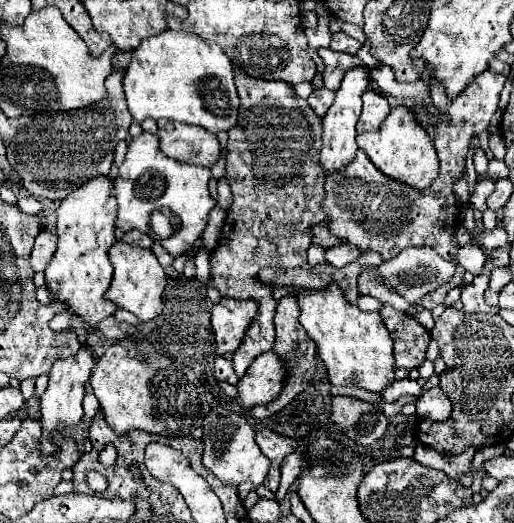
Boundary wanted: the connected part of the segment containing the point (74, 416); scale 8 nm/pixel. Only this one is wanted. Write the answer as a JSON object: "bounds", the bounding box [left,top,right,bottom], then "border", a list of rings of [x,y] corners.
{"bounds":[41,345,95,453],"border":[[[81,345],[81,349],[67,359],[55,361],[53,369],[49,371],[49,385],[45,389],[45,393],[41,395],[41,423],[43,423],[43,435],[41,435],[41,451],[43,453],[53,453],[57,451],[57,447],[53,445],[51,433],[65,429],[65,427],[73,427],[81,421],[83,417],[83,395],[85,395],[85,383],[91,375],[91,369],[95,365],[95,357],[89,345]]]}

